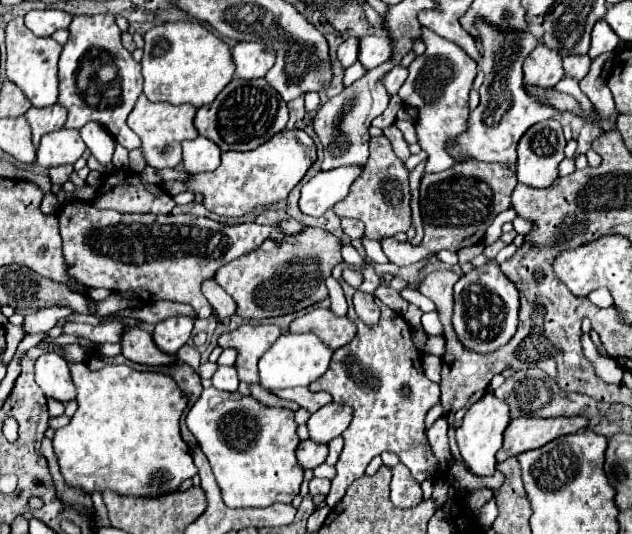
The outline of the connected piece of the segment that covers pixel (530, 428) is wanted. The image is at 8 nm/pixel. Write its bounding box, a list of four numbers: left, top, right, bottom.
[496,418,588,462]

